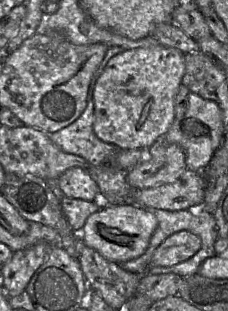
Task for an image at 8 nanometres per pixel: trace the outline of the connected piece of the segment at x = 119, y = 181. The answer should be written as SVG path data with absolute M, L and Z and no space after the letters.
M119 46L115 47L109 47L102 62L100 63L97 71L93 75L93 78L91 79L89 89L88 89L88 97L87 97L87 106L83 113L70 125L56 131L53 133L48 133L50 139L65 153L69 154L74 154L77 156L80 156L84 158L87 163L89 164L89 167L87 169L87 172L91 176L91 178L97 183L100 191L100 196L99 196L99 203L104 203L104 204L110 204L110 205L131 205L133 203L133 197L131 197L131 191L133 189L138 189L138 188L132 188L128 182L127 182L127 173L128 171L120 169L118 167L112 166L109 164L111 159L115 156L115 154L118 152L119 148L113 144L106 143L102 140L100 140L96 134L94 133L93 130L93 121L94 121L94 96L93 96L93 91L96 85L96 81L101 75L102 71L104 70L105 66L107 63L110 61L110 59L120 52L122 52L124 49Z

